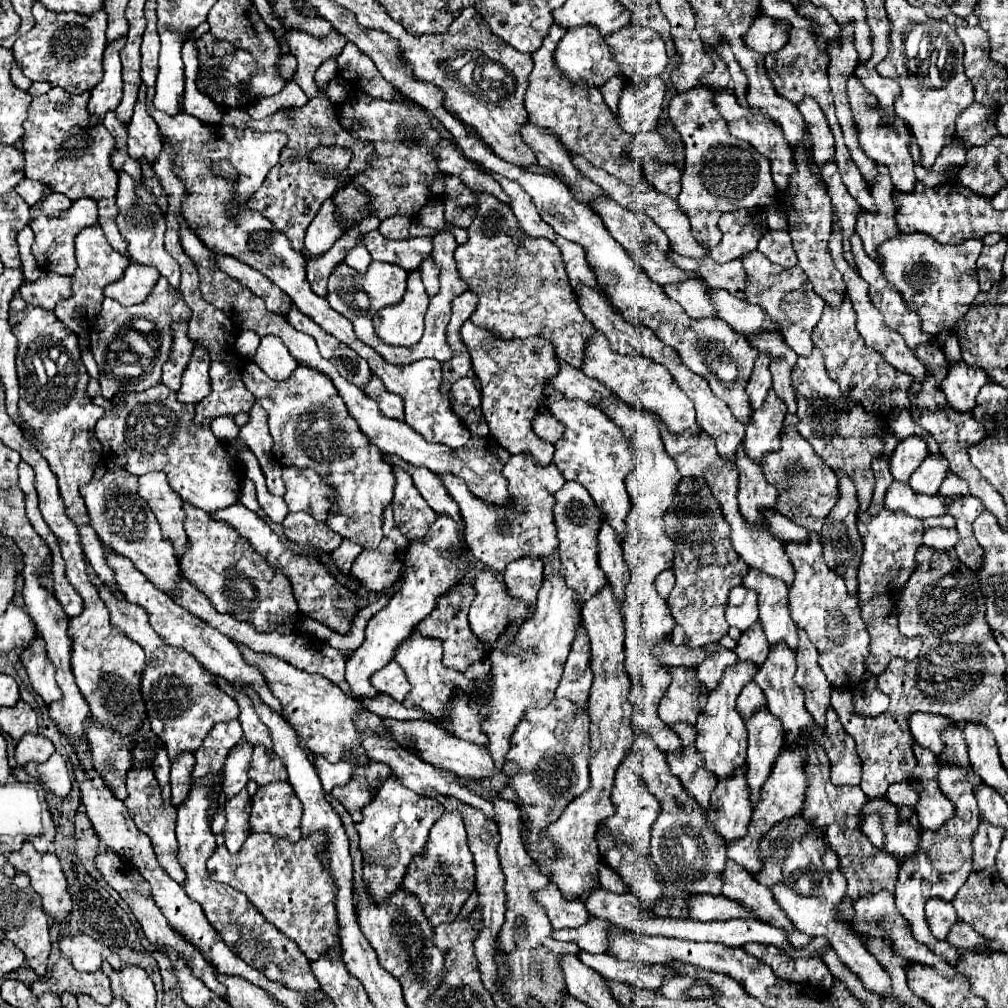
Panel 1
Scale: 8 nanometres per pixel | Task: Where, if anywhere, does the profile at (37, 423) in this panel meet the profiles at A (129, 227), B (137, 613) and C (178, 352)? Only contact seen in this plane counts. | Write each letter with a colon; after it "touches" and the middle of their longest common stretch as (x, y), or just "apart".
A: apart
B: touches (99, 576)
C: apart

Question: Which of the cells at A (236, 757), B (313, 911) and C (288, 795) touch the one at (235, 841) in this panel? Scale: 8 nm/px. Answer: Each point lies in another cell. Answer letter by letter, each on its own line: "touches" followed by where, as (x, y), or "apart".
A: touches (237, 793)
B: touches (240, 848)
C: touches (249, 814)

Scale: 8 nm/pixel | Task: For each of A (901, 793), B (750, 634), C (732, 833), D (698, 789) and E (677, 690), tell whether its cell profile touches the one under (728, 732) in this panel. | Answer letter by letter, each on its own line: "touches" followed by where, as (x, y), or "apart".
A: apart
B: touches (748, 663)
C: touches (733, 773)
D: touches (701, 756)
E: touches (702, 710)

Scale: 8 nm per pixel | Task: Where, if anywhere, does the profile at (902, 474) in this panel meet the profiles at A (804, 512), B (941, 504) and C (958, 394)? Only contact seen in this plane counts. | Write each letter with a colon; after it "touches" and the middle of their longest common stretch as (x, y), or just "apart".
A: apart
B: touches (901, 481)
C: apart

